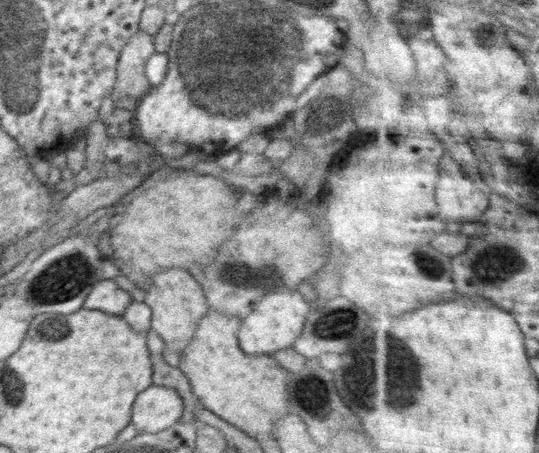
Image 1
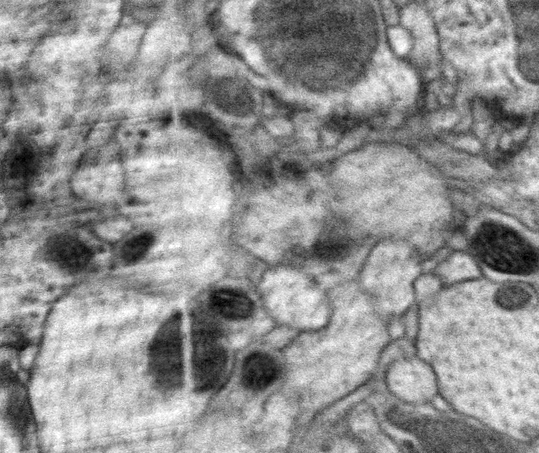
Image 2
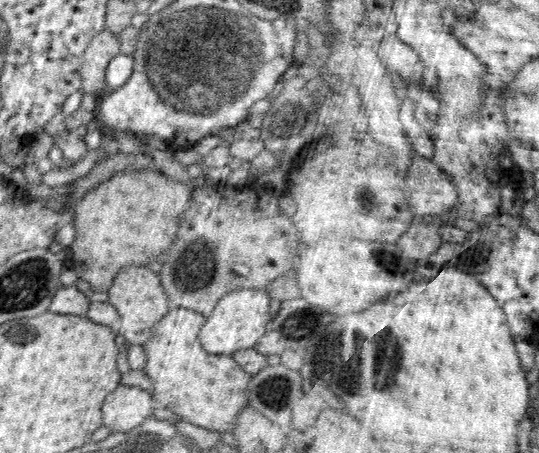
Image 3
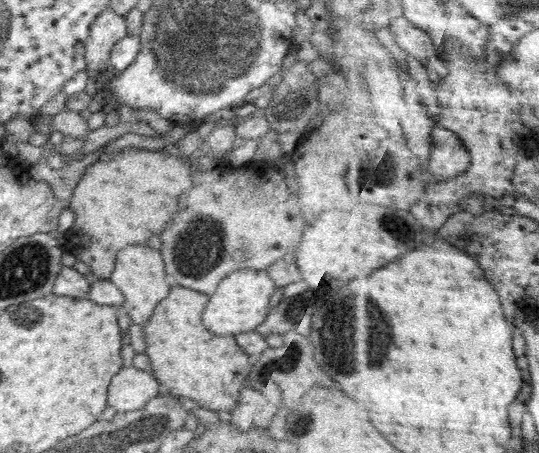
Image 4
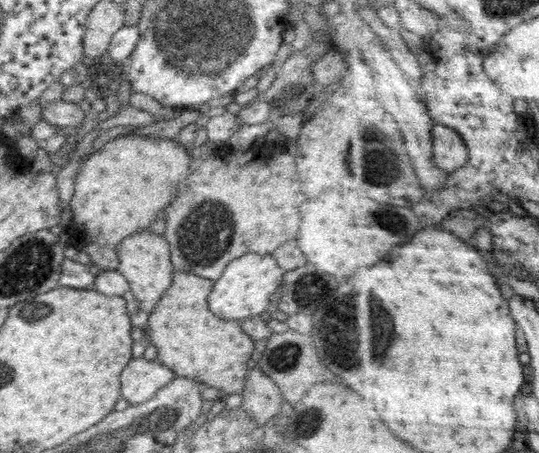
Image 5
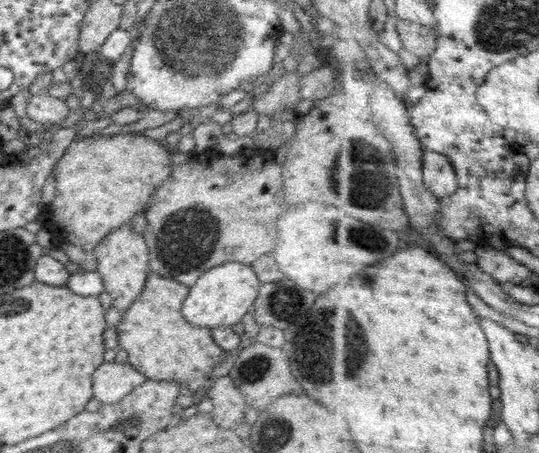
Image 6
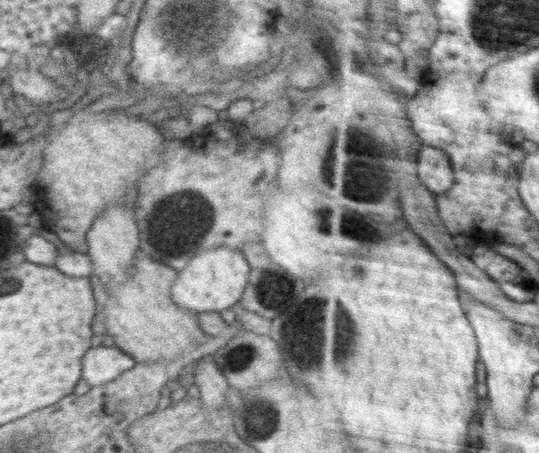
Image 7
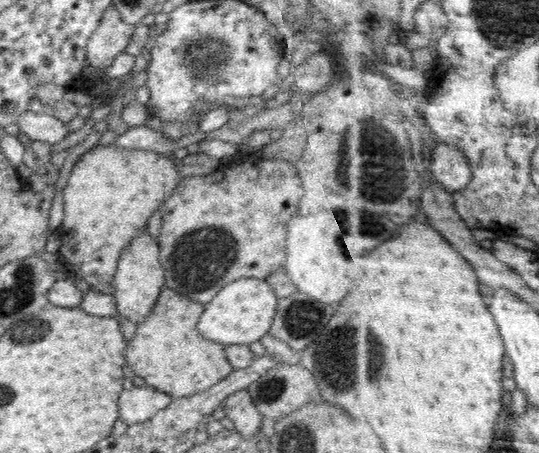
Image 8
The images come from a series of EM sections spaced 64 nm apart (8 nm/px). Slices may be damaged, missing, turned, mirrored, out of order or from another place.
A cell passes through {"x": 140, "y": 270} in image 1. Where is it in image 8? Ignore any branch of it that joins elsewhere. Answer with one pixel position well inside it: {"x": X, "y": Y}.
{"x": 112, "y": 192}

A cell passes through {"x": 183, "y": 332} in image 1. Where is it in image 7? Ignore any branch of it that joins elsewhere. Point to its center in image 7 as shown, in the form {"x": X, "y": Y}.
{"x": 113, "y": 240}

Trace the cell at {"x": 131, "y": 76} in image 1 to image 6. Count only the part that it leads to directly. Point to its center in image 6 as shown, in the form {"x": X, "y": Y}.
{"x": 104, "y": 17}

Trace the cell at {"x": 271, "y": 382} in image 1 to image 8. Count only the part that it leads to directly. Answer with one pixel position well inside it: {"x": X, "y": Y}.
{"x": 168, "y": 352}

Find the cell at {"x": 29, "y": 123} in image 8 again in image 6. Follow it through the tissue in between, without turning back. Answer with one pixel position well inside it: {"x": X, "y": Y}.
{"x": 43, "y": 108}

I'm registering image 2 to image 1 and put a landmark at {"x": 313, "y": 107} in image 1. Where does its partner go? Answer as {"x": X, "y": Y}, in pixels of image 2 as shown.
{"x": 243, "y": 87}

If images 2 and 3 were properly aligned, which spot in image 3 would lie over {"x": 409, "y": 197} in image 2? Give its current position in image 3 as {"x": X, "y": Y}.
{"x": 119, "y": 229}

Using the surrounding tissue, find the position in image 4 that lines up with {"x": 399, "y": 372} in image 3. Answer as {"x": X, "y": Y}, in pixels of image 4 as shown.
{"x": 393, "y": 354}

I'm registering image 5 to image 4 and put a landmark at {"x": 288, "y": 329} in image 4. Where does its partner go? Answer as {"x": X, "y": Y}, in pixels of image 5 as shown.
{"x": 298, "y": 315}

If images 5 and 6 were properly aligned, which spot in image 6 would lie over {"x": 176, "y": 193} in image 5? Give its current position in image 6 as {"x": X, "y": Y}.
{"x": 161, "y": 199}

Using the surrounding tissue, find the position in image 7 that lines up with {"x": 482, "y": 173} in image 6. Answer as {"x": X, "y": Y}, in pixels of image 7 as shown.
{"x": 477, "y": 169}

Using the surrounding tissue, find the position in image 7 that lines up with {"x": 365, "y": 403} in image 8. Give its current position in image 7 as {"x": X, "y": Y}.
{"x": 329, "y": 377}

